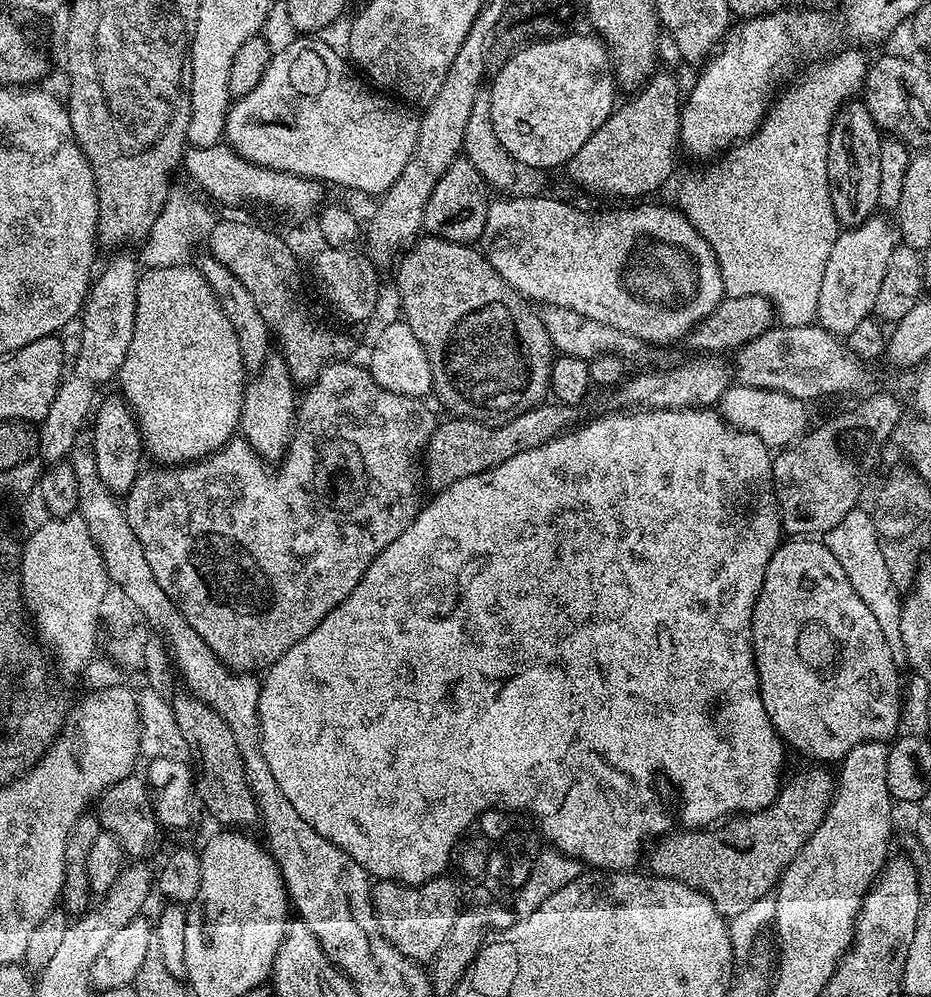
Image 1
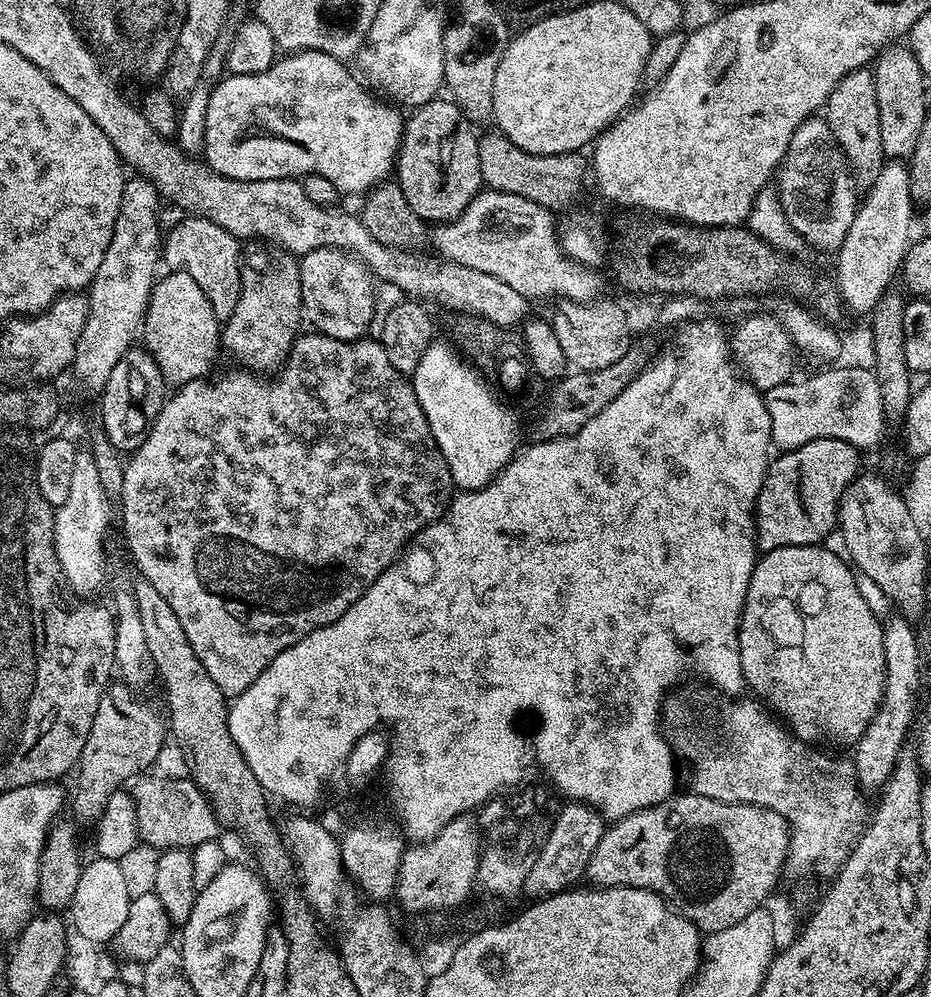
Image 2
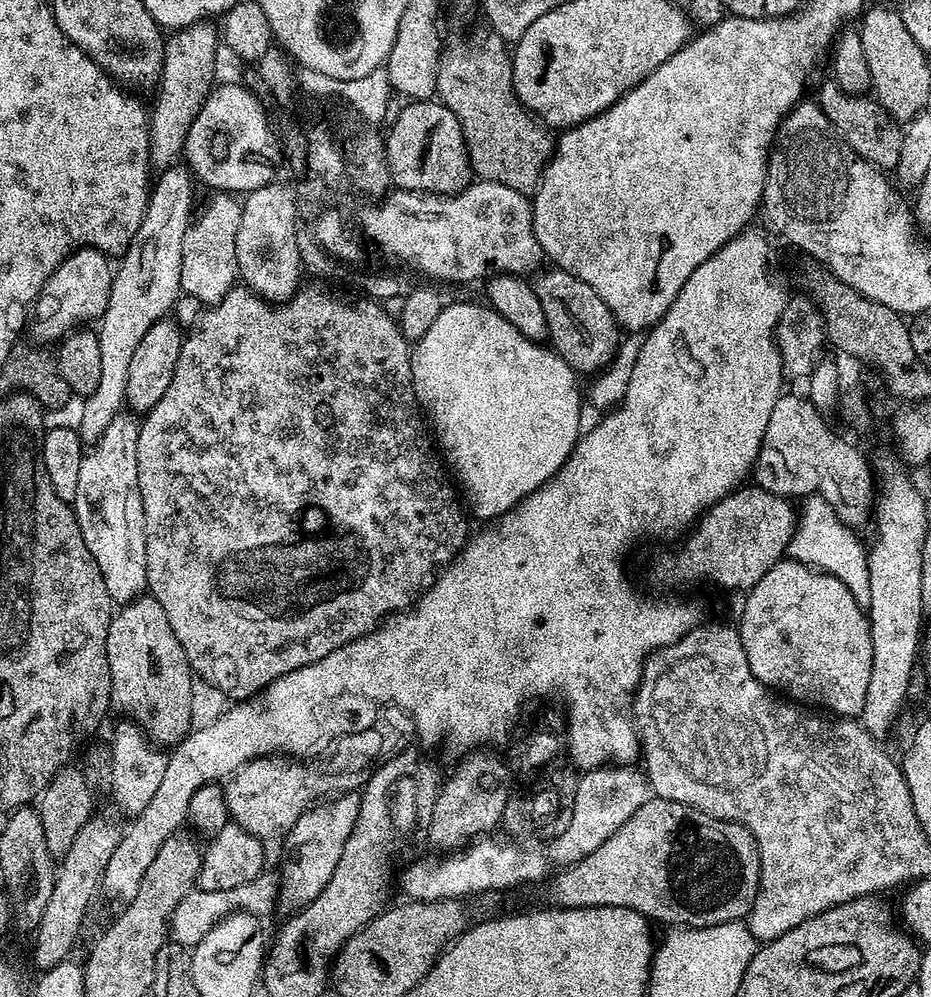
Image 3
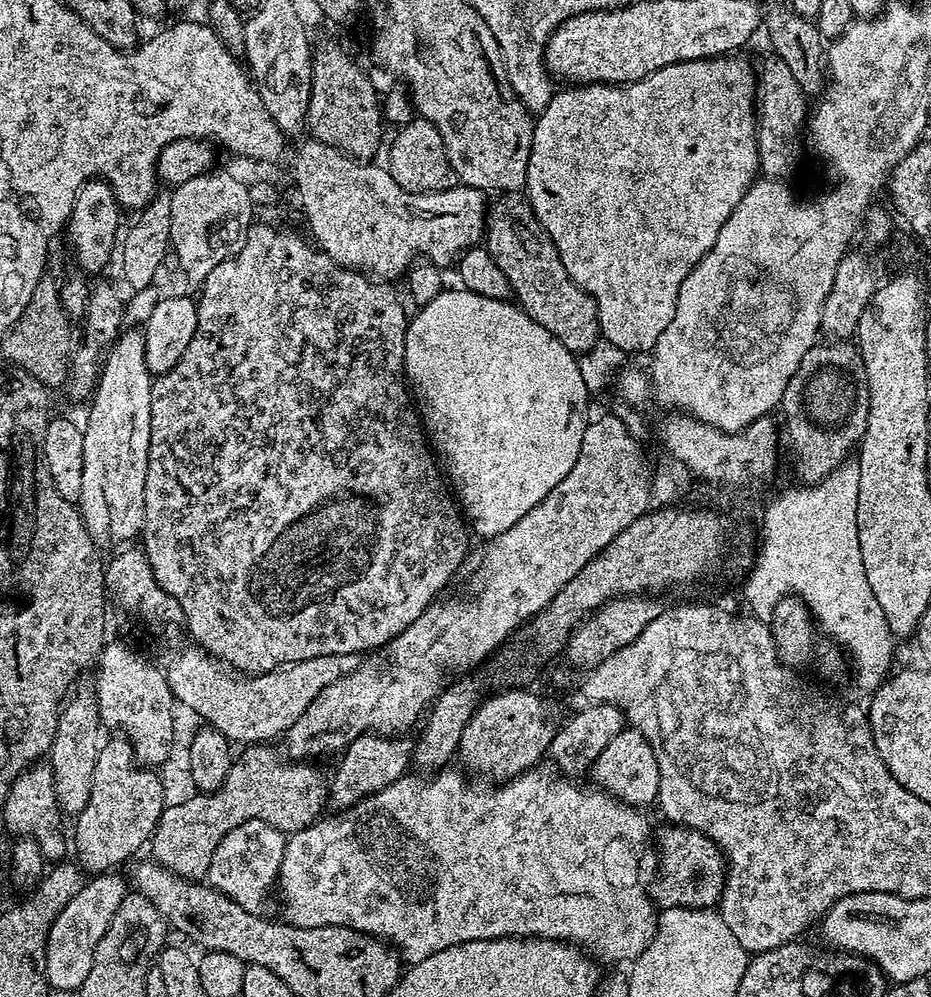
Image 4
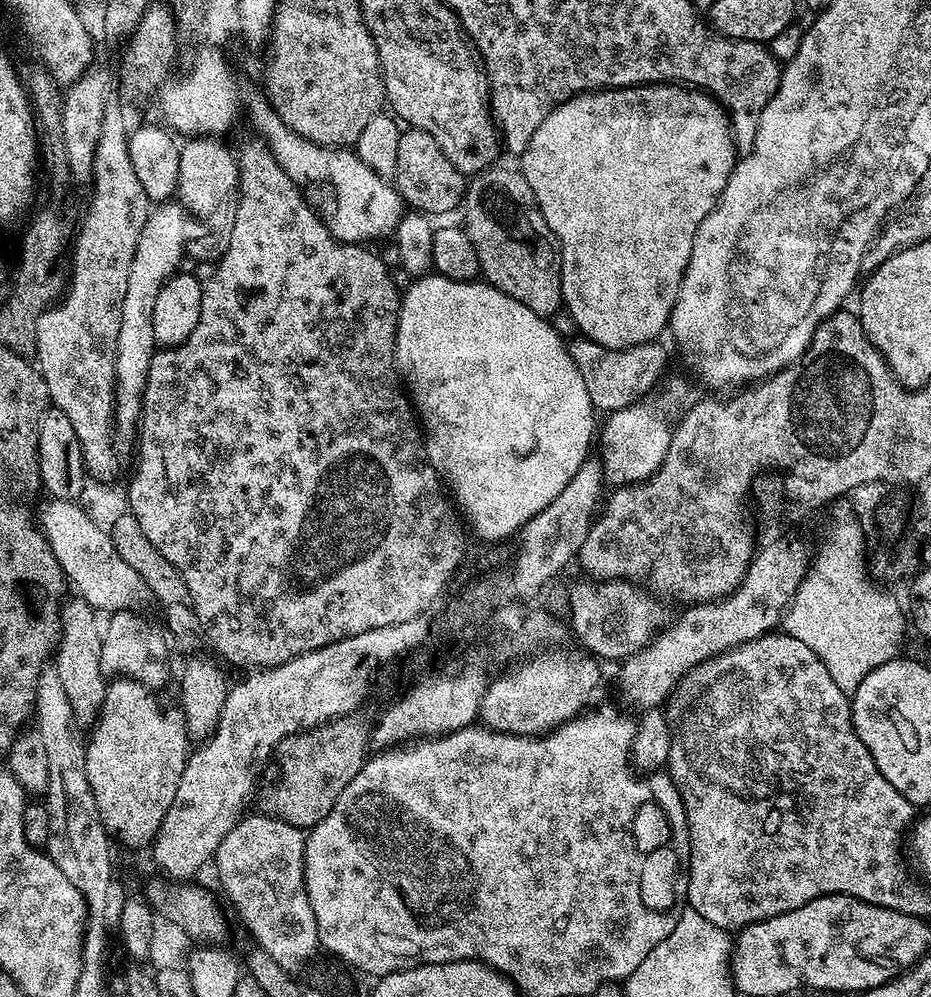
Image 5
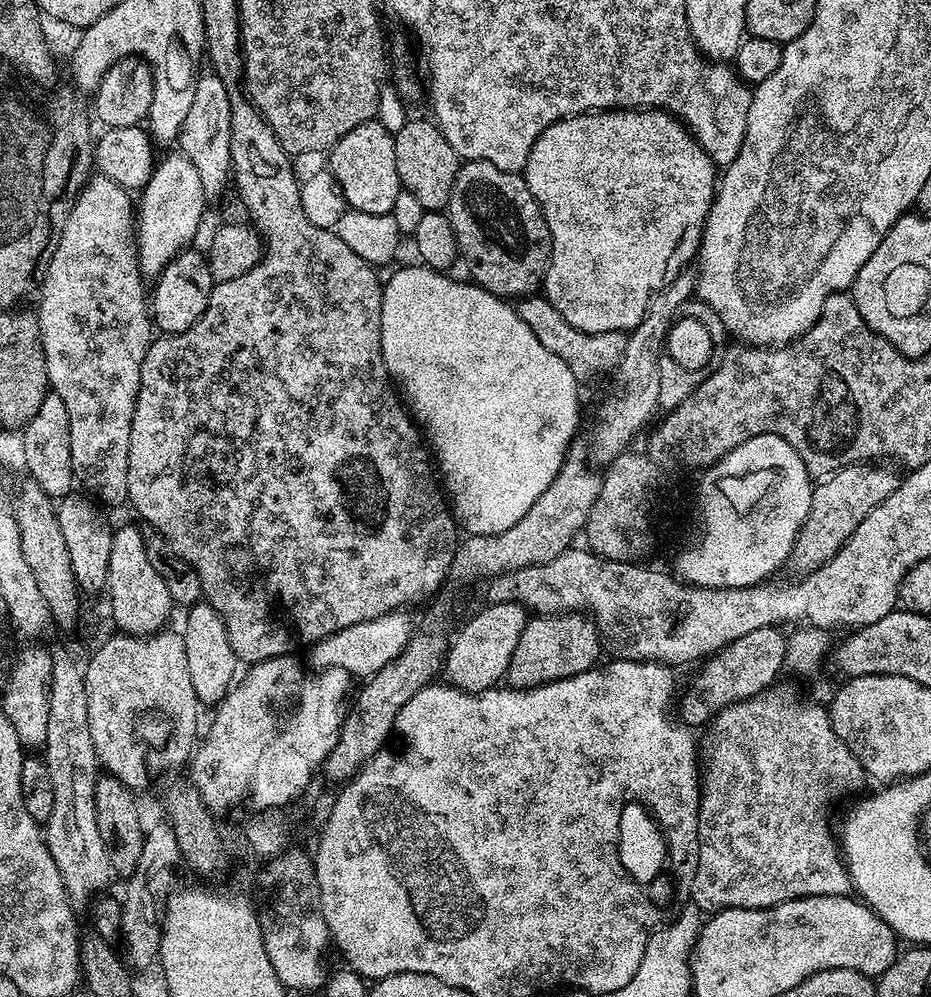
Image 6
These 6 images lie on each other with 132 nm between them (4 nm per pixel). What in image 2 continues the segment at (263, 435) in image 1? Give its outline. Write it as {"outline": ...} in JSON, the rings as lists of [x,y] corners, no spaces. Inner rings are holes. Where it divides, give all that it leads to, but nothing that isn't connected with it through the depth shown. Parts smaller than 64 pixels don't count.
{"outline":[[[252,242],[243,249],[238,306],[234,306],[234,314],[226,317],[226,323],[222,328],[222,344],[227,351],[228,348],[232,351],[232,356],[236,359],[235,363],[249,372],[272,374],[283,368],[297,336],[301,335],[303,296],[299,268],[297,257],[277,243]]]}

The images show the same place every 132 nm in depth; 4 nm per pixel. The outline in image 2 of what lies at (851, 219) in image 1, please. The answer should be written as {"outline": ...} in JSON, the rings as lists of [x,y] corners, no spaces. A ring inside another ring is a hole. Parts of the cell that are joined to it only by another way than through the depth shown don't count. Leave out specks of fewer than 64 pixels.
{"outline":[[[859,68],[846,74],[846,78],[834,86],[830,98],[824,104],[822,118],[830,126],[842,154],[852,167],[857,189],[871,188],[886,163],[882,150],[882,130],[878,122],[878,90],[873,69]]]}

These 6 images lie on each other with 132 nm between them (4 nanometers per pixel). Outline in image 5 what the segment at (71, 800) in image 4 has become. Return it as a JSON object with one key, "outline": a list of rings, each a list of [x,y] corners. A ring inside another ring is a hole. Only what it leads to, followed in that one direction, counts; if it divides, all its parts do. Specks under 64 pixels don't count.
{"outline":[[[73,595],[61,603],[60,635],[54,649],[54,667],[58,678],[62,681],[63,689],[66,690],[66,698],[70,698],[70,710],[77,725],[91,725],[104,701],[106,674],[100,661],[102,628],[99,623],[96,625],[96,619],[98,619],[96,609],[90,607],[78,595]]]}

